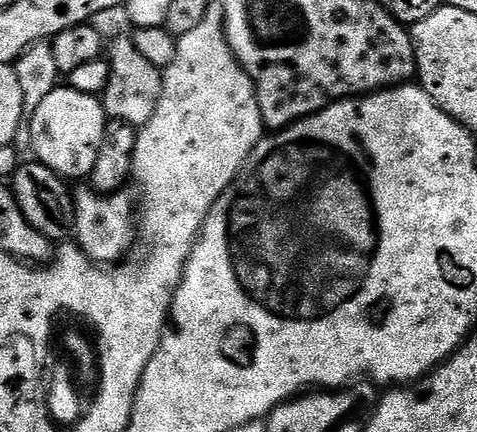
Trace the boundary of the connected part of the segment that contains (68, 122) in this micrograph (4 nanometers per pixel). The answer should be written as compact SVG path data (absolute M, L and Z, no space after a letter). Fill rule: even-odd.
M57 87L50 95L45 96L40 107L37 107L35 114L32 115L30 149L38 156L35 158L41 164L47 165L51 171L63 179L89 178L92 166L96 163L96 151L100 151L100 139L104 139L104 127L107 120L106 109L98 97L84 95L69 87Z

